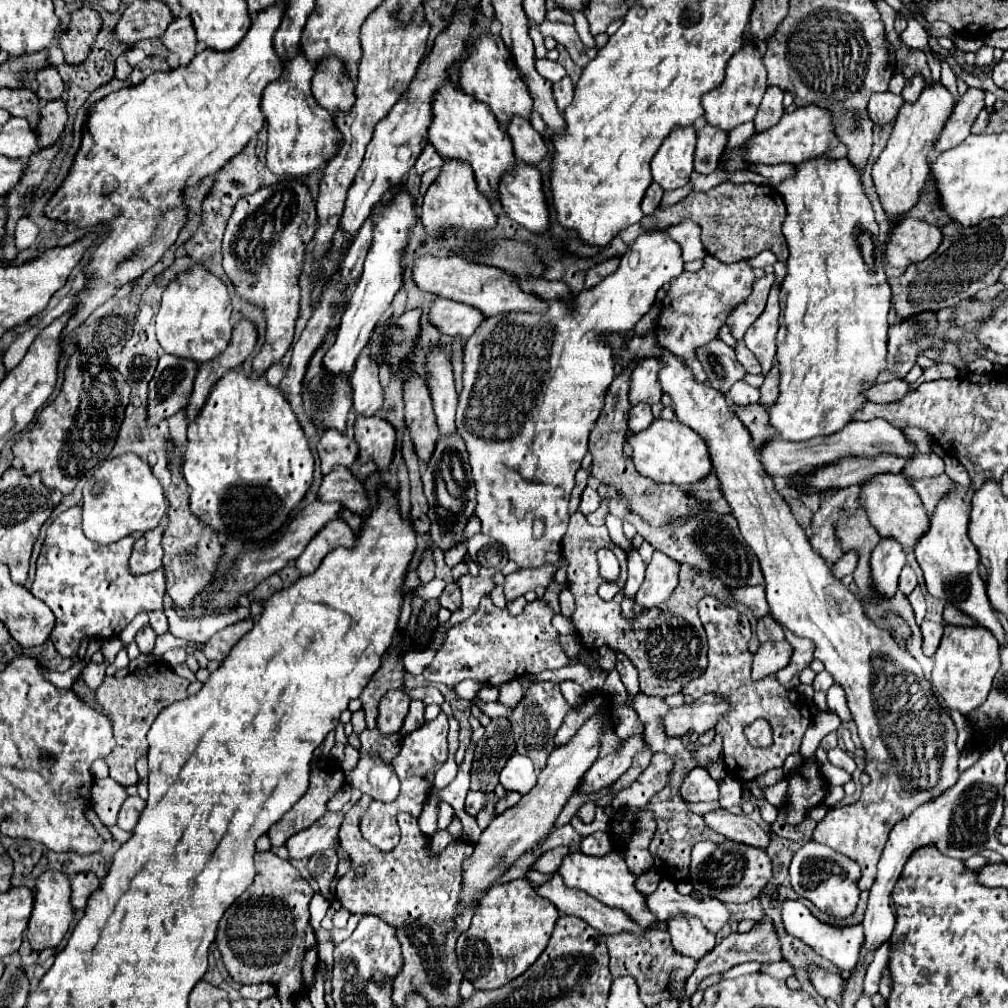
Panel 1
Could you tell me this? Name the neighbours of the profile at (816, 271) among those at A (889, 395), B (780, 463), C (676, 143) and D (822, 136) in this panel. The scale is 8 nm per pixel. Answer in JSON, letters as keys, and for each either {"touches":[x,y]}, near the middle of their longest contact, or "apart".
{"A":{"touches":[868,389]},"B":{"touches":[813,437]},"C":"apart","D":{"touches":[810,159]}}

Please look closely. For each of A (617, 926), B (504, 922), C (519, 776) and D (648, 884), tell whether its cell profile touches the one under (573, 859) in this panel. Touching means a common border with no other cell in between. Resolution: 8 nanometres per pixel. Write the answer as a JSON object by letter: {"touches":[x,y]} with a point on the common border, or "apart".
{"A":{"touches":[604,902]},"B":"apart","C":"apart","D":{"touches":[637,888]}}

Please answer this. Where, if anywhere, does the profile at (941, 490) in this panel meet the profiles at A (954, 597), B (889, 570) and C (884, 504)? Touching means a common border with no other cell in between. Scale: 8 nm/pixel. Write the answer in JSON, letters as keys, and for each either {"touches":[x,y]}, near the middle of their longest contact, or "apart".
{"A":{"touches":[941,498]},"B":"apart","C":{"touches":[919,497]}}

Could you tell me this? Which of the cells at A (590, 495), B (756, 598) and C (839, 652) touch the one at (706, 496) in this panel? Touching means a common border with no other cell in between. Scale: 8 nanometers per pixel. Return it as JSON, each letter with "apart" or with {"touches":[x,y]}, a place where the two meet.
{"A":"apart","B":"apart","C":{"touches":[718,482]}}

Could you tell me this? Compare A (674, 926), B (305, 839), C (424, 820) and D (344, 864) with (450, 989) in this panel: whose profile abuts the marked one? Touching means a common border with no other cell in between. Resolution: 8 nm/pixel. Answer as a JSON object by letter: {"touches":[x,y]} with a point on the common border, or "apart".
{"A":"apart","B":{"touches":[339,828]},"C":{"touches":[420,829]},"D":{"touches":[348,858]}}

